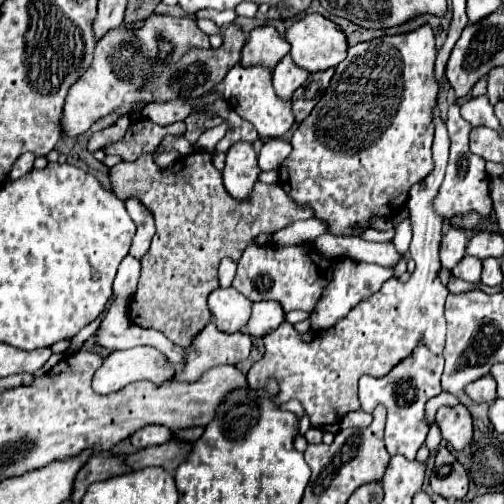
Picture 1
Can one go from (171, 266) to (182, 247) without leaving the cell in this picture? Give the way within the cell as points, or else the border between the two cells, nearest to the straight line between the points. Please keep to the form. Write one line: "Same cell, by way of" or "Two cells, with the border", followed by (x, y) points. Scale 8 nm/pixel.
Same cell, by way of (178, 257)

